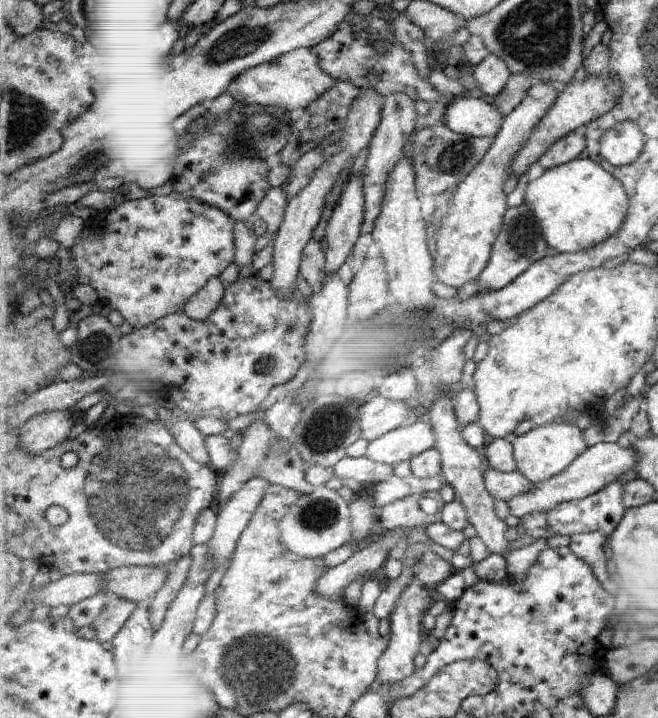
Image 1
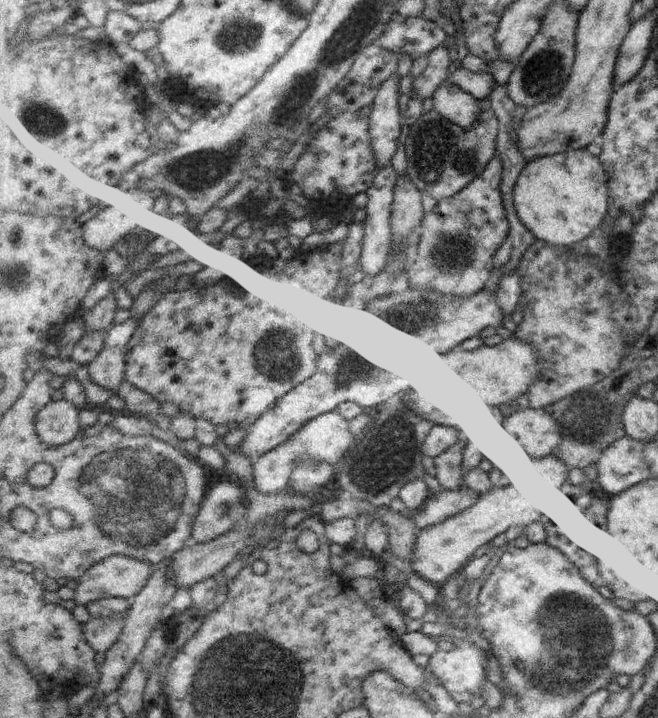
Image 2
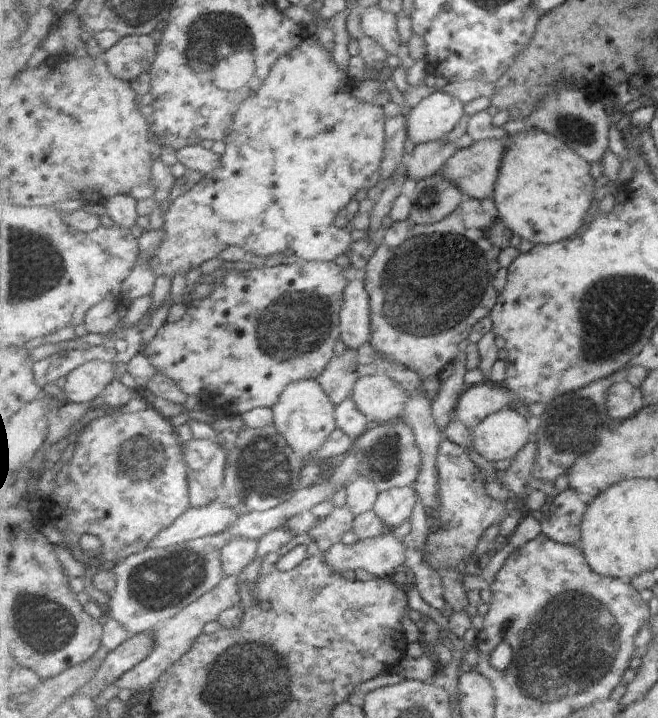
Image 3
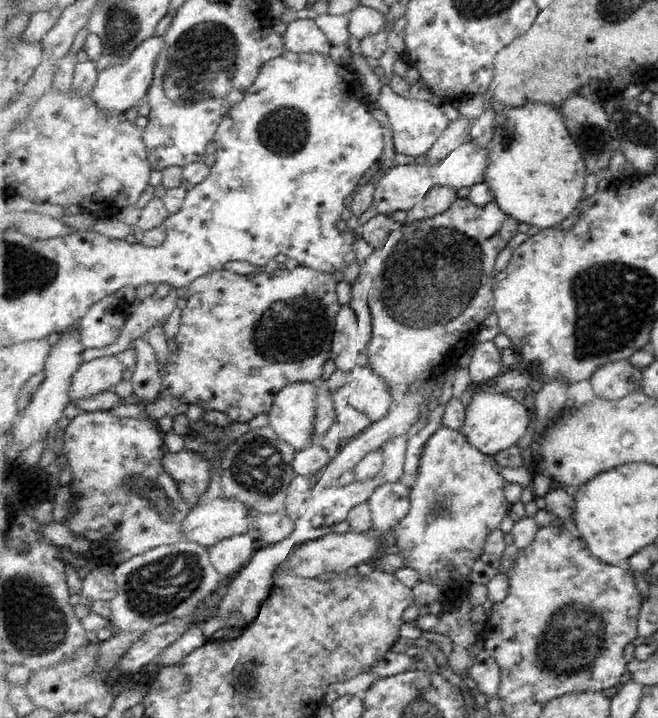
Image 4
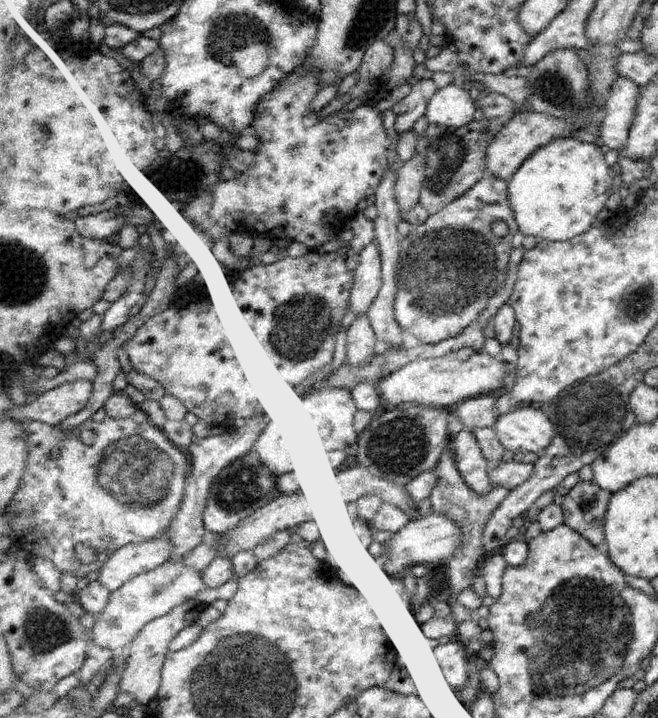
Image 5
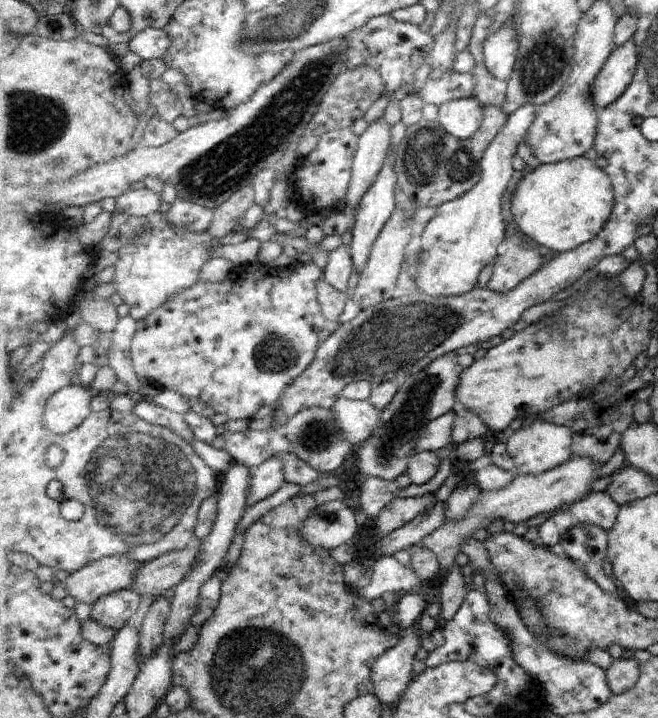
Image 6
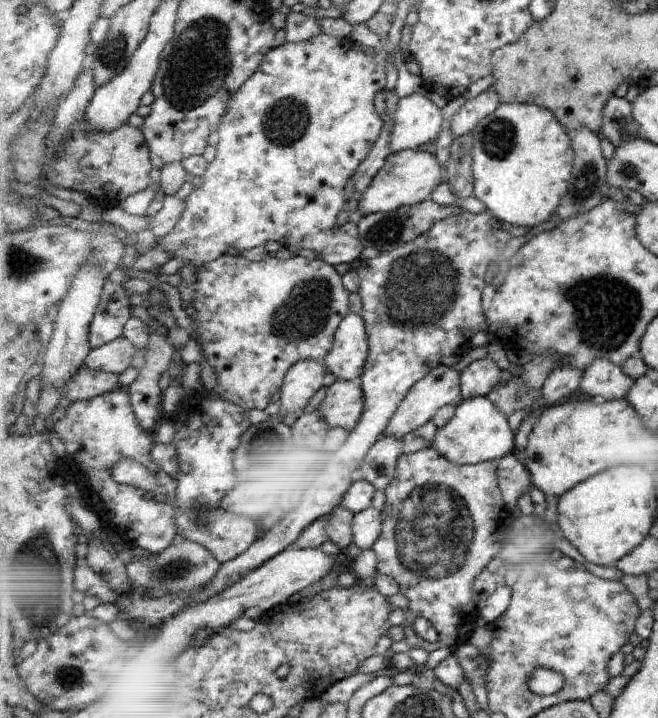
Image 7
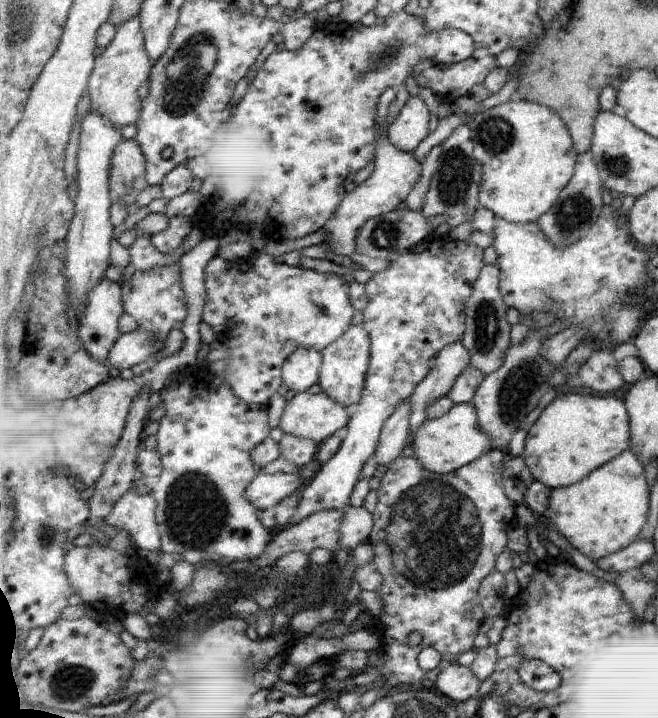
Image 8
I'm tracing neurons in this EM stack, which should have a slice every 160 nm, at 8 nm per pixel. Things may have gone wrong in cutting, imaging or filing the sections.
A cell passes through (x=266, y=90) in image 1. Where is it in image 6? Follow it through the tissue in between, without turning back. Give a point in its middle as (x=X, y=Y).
(x=205, y=33)

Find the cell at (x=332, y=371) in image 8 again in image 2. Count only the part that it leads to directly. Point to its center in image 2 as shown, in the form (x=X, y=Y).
(x=379, y=237)

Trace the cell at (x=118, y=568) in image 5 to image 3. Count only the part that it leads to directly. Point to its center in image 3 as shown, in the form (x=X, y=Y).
(x=199, y=522)

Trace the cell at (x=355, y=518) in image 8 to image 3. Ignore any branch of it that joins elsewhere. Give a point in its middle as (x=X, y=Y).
(x=395, y=506)

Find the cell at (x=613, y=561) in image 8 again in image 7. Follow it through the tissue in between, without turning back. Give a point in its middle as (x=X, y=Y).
(x=651, y=556)

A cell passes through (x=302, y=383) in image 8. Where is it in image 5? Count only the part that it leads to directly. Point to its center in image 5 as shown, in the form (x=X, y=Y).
(x=325, y=421)

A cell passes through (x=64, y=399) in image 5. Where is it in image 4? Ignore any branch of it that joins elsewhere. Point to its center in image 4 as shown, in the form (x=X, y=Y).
(x=96, y=376)

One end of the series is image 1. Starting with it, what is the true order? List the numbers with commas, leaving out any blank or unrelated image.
1, 6, 2, 5, 3, 4, 7, 8

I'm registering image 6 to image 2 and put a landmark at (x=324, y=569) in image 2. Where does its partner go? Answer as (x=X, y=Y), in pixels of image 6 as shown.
(x=331, y=559)

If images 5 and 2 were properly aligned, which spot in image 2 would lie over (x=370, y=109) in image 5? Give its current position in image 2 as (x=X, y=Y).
(x=367, y=106)

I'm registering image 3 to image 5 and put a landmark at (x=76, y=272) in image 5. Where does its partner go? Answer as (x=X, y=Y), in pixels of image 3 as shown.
(x=84, y=267)

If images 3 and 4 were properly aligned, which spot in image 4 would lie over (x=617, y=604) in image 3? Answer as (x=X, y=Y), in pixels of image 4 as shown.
(x=622, y=595)

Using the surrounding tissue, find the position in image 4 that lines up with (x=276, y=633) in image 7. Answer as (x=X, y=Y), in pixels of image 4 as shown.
(x=281, y=624)

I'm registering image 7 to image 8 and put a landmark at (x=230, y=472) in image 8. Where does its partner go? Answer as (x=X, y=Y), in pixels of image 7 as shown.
(x=230, y=472)

